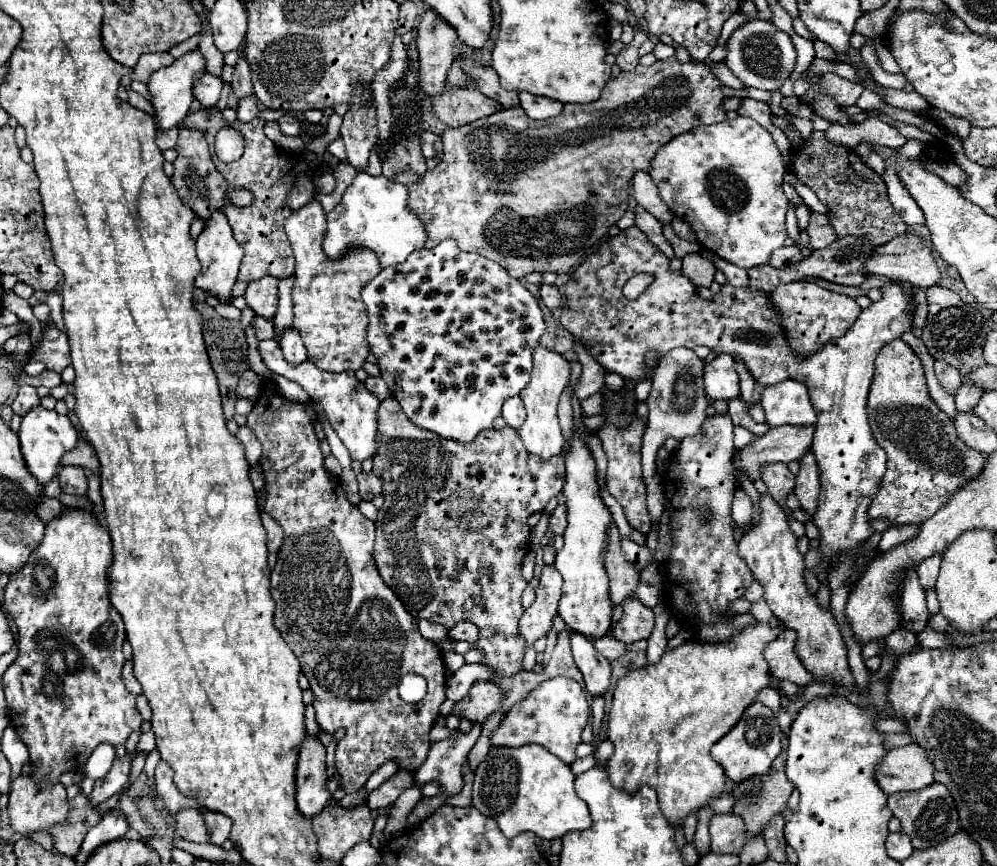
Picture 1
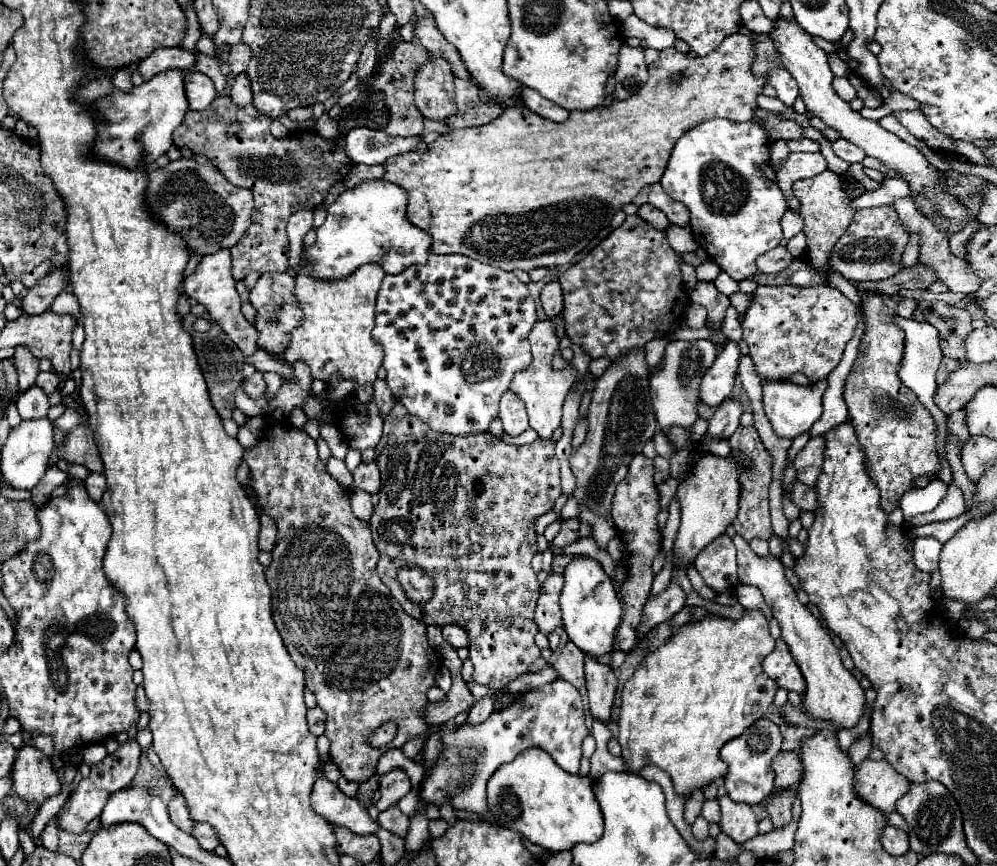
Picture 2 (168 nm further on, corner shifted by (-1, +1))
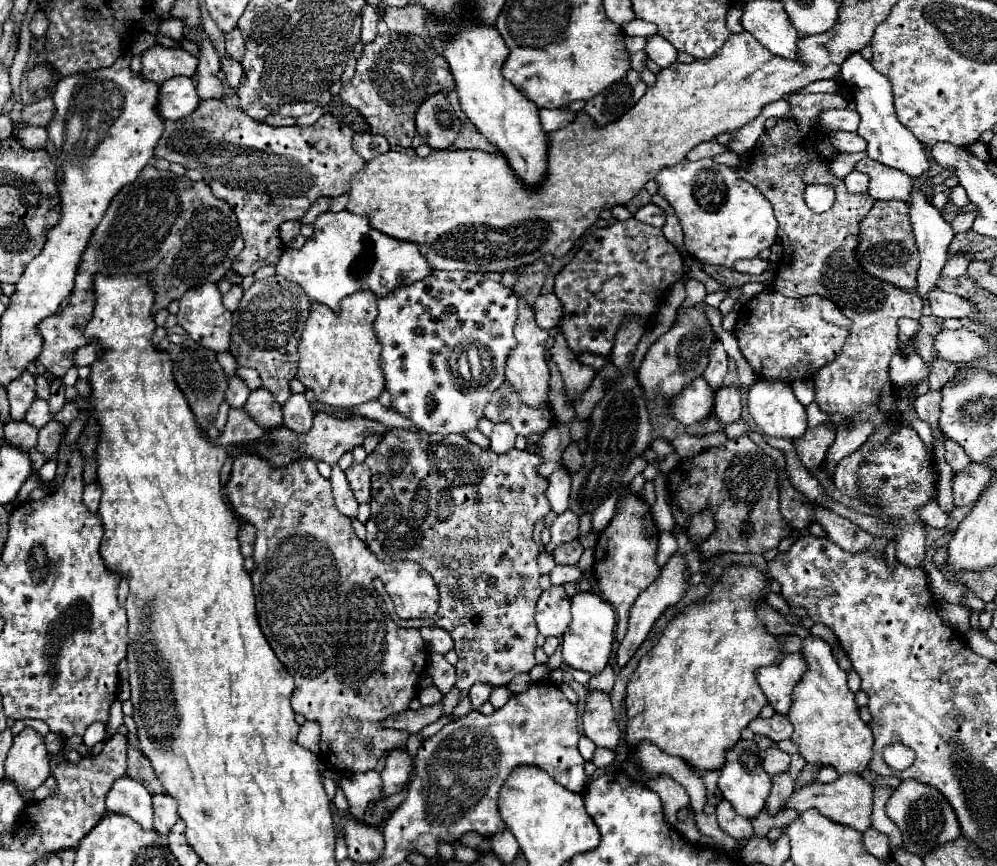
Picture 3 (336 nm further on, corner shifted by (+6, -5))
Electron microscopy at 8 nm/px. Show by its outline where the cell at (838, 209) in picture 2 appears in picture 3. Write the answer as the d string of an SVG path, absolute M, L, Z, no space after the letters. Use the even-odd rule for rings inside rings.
M792 94L792 96L788 96L788 104L790 104L790 112L786 116L780 116L778 124L770 130L764 130L764 134L758 138L758 142L752 148L752 154L748 158L748 170L742 172L742 168L736 166L736 172L740 174L740 178L744 178L752 186L756 186L774 206L774 216L778 220L778 236L780 236L782 248L784 248L782 258L778 262L776 278L774 278L774 290L784 294L784 296L790 296L790 298L820 294L820 296L832 300L852 320L852 330L850 330L850 336L848 336L840 356L836 356L836 360L832 360L832 364L826 364L824 368L820 368L820 372L814 376L814 384L816 384L816 404L822 412L826 412L826 414L840 412L848 418L848 422L866 422L868 420L876 426L876 432L868 438L868 442L864 446L860 446L860 450L856 450L854 454L840 460L836 466L836 474L834 474L836 488L842 494L858 498L860 492L858 492L856 470L860 468L866 452L872 446L886 442L888 434L892 434L898 426L898 422L896 422L896 390L892 388L892 382L888 378L888 364L898 350L898 324L896 322L902 316L918 320L922 316L922 300L920 300L920 296L916 296L908 290L900 290L894 284L886 284L884 280L876 280L874 276L868 276L868 272L864 272L864 268L860 268L860 262L856 258L856 248L860 242L860 220L864 220L864 216L870 212L874 198L868 192L862 192L862 194L848 192L844 186L844 180L836 178L832 172L828 172L828 164L832 160L824 158L818 152L818 142L820 142L822 134L814 128L820 112L824 112L828 108L846 108L848 106L846 100L838 94ZM808 184L834 184L836 202L828 212L816 214L806 206L804 188Z

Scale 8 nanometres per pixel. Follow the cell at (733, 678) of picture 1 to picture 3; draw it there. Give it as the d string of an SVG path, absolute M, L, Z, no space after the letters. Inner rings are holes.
M728 566L702 602L688 606L670 620L658 644L642 658L628 682L626 708L628 714L636 714L626 724L626 738L630 746L636 746L648 738L664 752L682 756L700 772L718 770L724 766L726 750L740 740L740 732L766 706L766 696L756 680L756 670L760 666L776 664L784 654L780 638L770 634L756 614L758 590L764 590L766 582L766 572L756 566Z

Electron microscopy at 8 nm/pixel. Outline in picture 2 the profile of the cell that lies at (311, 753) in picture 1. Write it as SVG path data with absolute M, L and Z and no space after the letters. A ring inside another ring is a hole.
M319 766L315 772L315 784L311 792L311 806L319 816L323 816L329 824L345 826L349 830L355 830L355 834L375 834L377 822L371 820L367 810L359 806L357 800L345 796L337 784L331 784L325 778L323 768Z

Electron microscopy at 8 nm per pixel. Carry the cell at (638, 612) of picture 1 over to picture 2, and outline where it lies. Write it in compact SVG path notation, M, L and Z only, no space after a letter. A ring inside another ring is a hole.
M635 454L629 470L627 470L627 478L623 478L623 482L619 482L619 486L615 488L615 496L613 496L613 522L619 530L619 536L625 542L625 564L629 568L629 578L627 582L621 586L621 598L625 602L625 614L621 620L621 626L617 630L617 646L621 650L633 650L641 644L637 626L643 620L643 608L649 600L649 590L651 590L651 582L655 578L653 570L651 570L651 562L655 560L655 556L659 554L661 548L661 534L657 528L657 514L659 514L661 506L659 506L659 496L657 496L657 488L653 482L653 460L647 458L645 454Z

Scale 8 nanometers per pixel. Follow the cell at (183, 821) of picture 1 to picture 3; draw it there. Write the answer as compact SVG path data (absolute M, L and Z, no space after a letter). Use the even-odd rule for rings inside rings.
M154 794L152 796L152 806L154 806L154 830L158 834L166 836L178 820L176 800L168 794Z

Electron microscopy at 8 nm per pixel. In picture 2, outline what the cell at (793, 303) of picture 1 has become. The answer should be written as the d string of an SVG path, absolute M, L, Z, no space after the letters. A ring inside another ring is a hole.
M759 286L743 320L743 340L749 346L749 356L753 358L759 376L779 380L791 376L793 372L803 372L811 382L817 382L827 378L829 372L839 364L845 344L853 338L857 322L859 314L855 304L833 286Z

